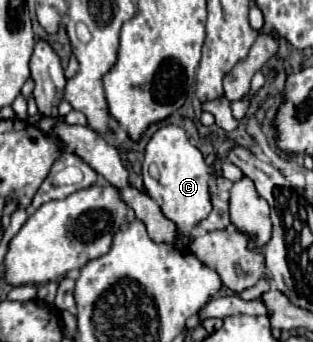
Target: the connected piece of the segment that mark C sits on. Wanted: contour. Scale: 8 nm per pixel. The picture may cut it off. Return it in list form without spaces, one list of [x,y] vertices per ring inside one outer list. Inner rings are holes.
[[[163,126],[151,136],[145,148],[143,182],[147,194],[159,204],[163,214],[177,224],[177,230],[181,230],[181,238],[185,238],[185,244],[189,244],[191,228],[197,226],[197,222],[201,222],[203,218],[207,218],[211,210],[209,168],[205,164],[203,154],[189,142],[181,126]],[[149,164],[157,164],[157,176],[149,174]]]

